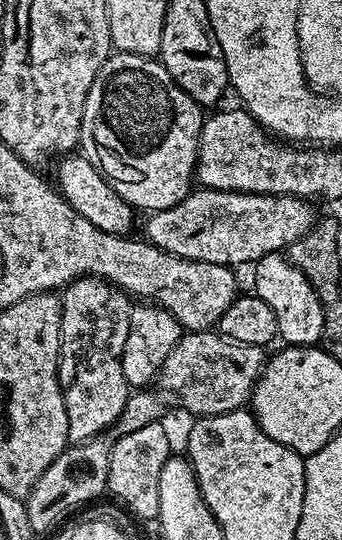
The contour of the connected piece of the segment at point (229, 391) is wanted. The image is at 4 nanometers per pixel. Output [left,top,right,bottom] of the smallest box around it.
[157,330,268,416]

